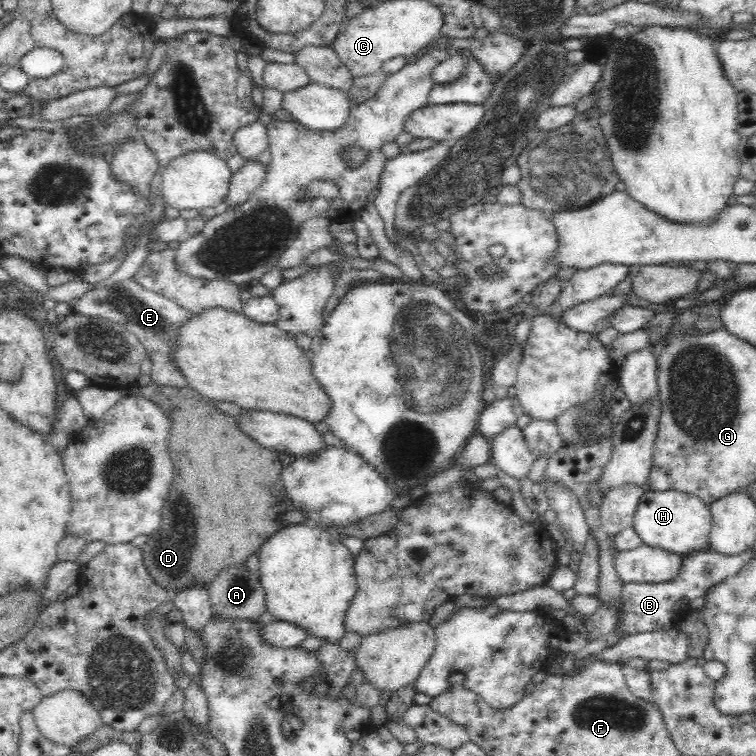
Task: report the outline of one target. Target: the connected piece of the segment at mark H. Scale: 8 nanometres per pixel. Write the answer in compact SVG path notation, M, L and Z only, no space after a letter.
M643 490L633 518L633 527L644 545L687 555L693 551L708 550L708 536L712 515L707 504L697 496L679 490Z

